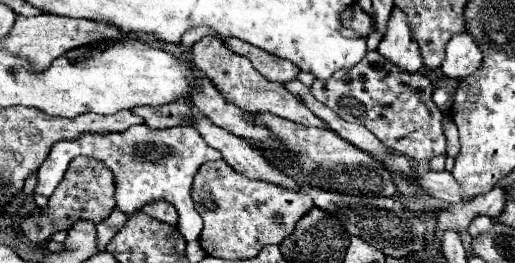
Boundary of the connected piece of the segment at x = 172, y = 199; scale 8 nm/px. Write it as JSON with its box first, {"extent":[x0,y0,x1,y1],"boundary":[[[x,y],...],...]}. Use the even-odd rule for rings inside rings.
{"extent":[34,124,222,242],"boundary":[[[142,124],[136,128],[128,128],[126,132],[112,132],[104,136],[80,136],[80,140],[70,140],[70,142],[62,140],[52,146],[50,156],[38,168],[38,182],[34,192],[50,198],[58,182],[64,178],[68,164],[78,156],[100,160],[110,168],[116,182],[114,184],[116,208],[120,212],[130,216],[138,212],[142,206],[146,206],[148,202],[166,200],[172,206],[176,206],[179,215],[177,228],[186,242],[199,239],[202,232],[202,218],[192,208],[192,200],[190,200],[192,180],[202,164],[210,160],[220,160],[222,156],[218,150],[210,148],[194,128],[174,126],[166,130],[152,130],[146,124]]]}

